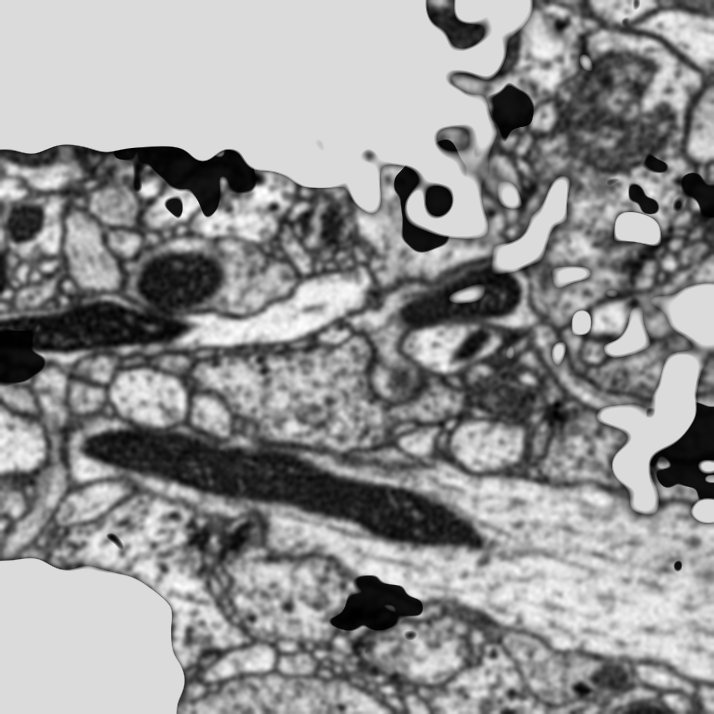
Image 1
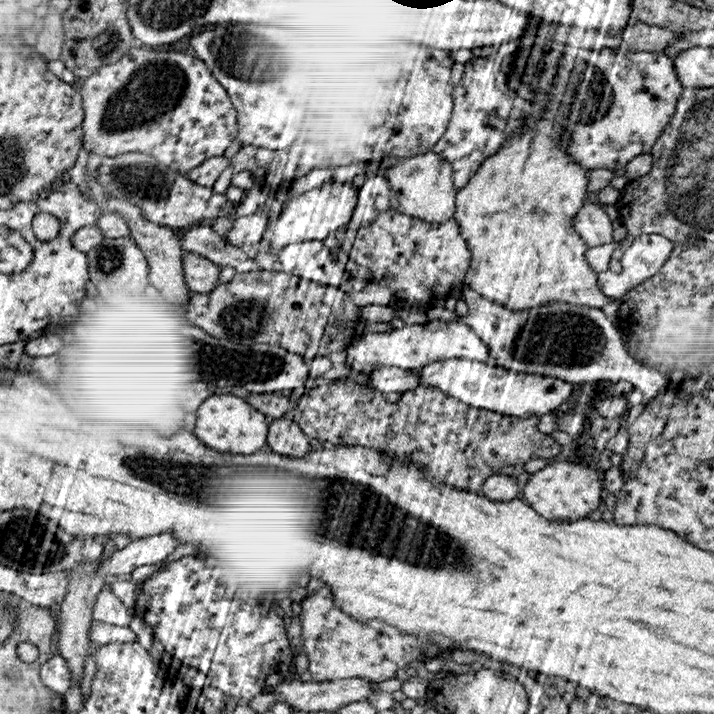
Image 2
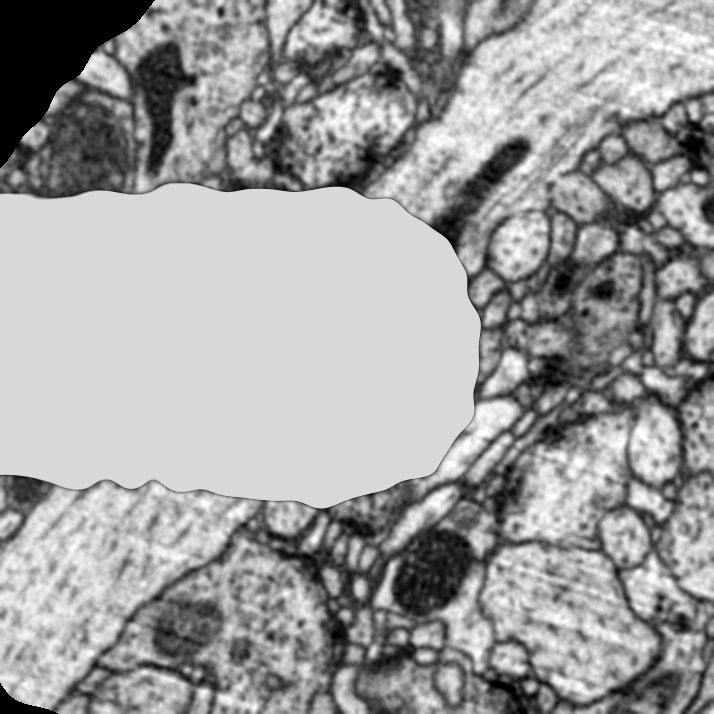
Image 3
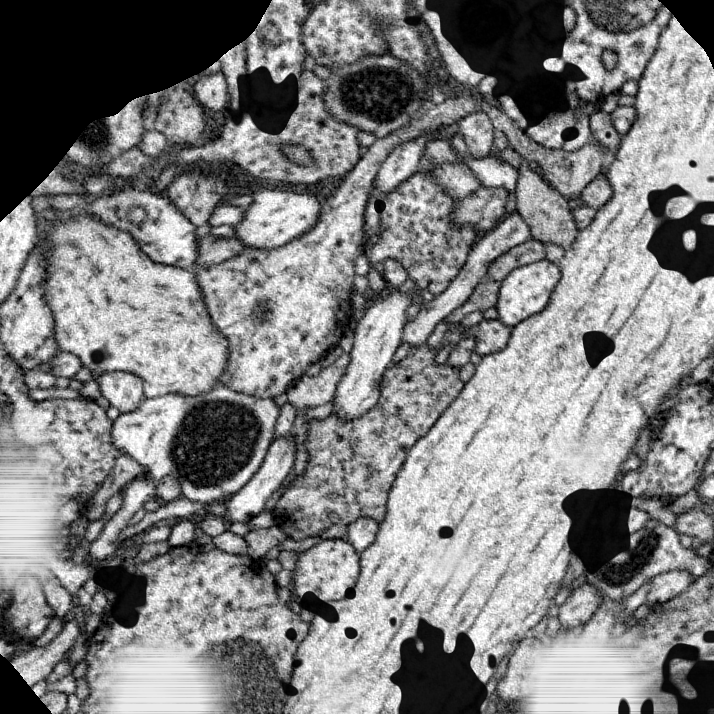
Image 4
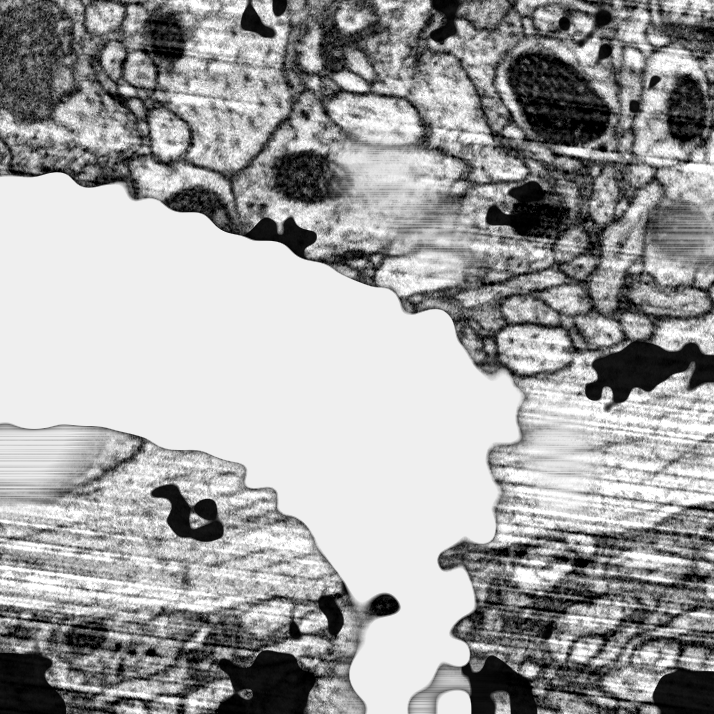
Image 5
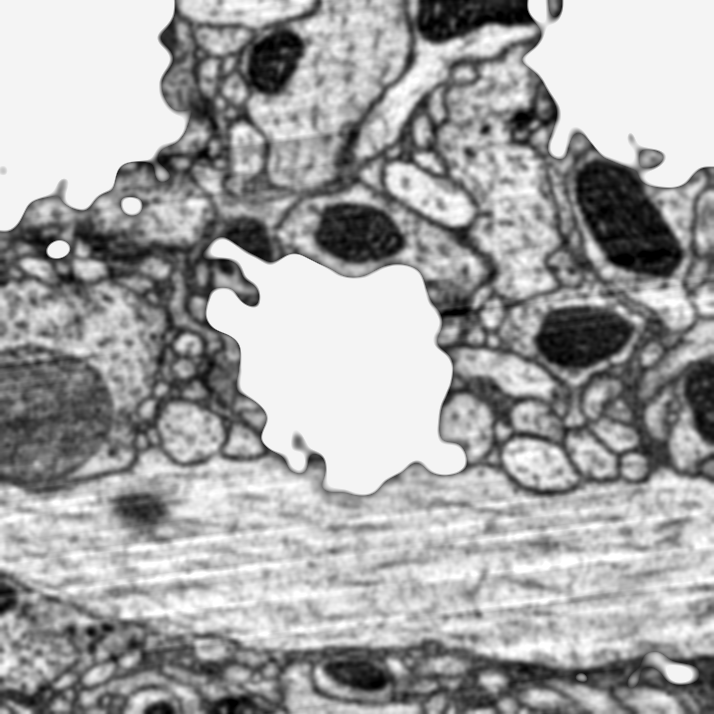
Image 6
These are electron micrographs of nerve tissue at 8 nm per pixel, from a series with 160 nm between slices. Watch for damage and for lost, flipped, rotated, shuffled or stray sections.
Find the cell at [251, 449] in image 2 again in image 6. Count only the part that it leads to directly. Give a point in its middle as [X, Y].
[540, 464]

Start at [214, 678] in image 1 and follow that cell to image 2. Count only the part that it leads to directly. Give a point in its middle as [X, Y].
[327, 697]

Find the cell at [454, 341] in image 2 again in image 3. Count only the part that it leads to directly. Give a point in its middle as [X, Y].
[413, 518]

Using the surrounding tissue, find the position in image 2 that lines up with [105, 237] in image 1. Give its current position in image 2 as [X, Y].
[195, 271]

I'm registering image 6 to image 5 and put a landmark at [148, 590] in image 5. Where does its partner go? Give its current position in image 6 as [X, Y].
[100, 592]

